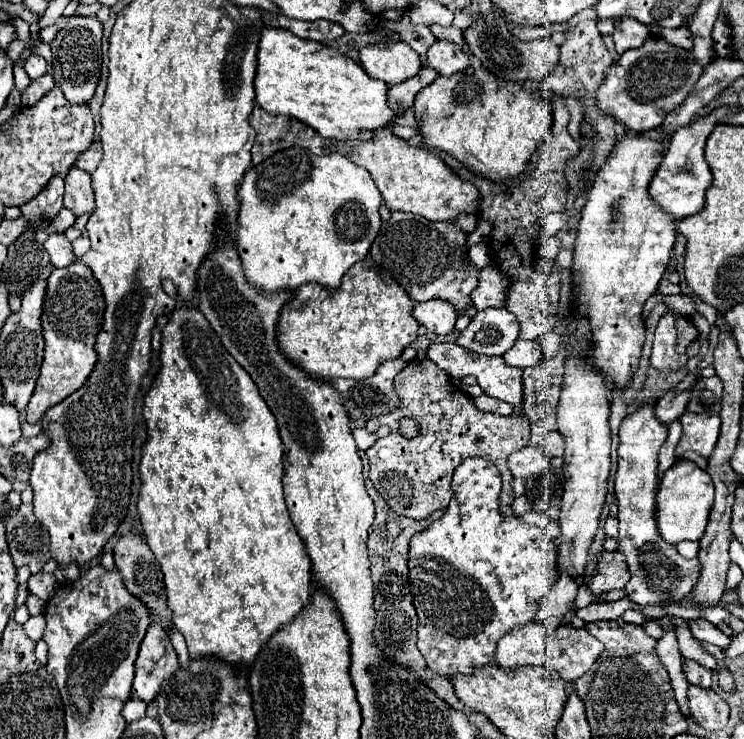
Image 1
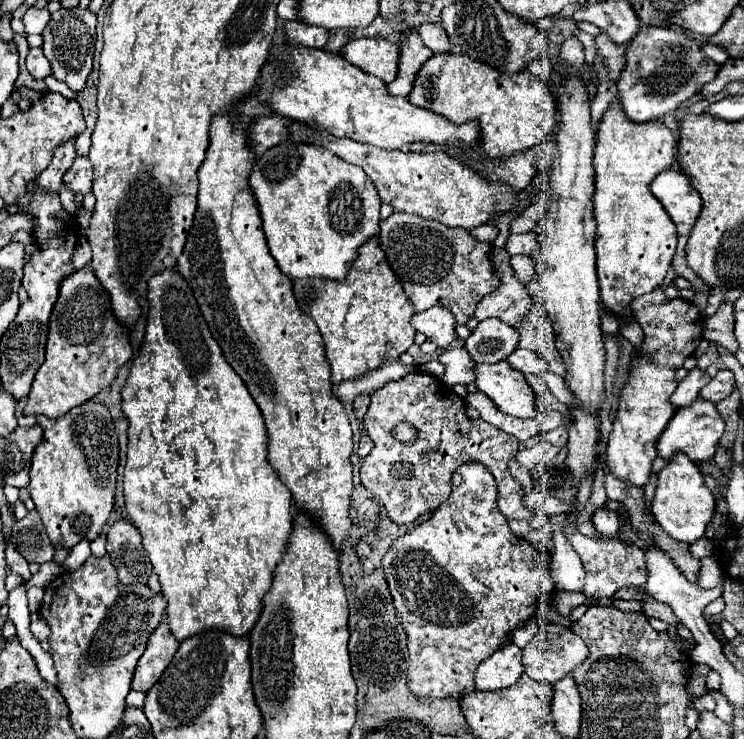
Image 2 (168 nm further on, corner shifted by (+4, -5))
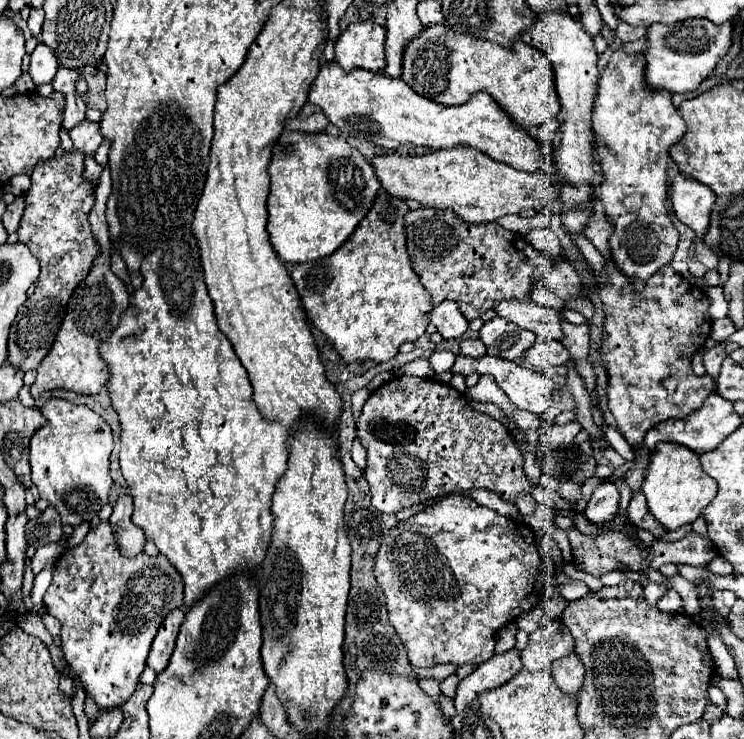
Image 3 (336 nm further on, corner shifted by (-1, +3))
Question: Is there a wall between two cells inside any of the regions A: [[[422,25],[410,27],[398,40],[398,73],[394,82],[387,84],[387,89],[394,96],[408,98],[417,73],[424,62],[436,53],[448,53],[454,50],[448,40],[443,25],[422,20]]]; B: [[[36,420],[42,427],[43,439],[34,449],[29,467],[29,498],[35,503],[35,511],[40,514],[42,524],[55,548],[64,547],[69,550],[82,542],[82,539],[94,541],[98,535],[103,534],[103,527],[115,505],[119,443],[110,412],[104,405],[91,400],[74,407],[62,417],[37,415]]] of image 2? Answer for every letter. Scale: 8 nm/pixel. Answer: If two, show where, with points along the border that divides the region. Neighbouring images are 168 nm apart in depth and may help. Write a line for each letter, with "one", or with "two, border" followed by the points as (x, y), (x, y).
A: two, border (416, 26), (419, 37), (433, 53)
B: one

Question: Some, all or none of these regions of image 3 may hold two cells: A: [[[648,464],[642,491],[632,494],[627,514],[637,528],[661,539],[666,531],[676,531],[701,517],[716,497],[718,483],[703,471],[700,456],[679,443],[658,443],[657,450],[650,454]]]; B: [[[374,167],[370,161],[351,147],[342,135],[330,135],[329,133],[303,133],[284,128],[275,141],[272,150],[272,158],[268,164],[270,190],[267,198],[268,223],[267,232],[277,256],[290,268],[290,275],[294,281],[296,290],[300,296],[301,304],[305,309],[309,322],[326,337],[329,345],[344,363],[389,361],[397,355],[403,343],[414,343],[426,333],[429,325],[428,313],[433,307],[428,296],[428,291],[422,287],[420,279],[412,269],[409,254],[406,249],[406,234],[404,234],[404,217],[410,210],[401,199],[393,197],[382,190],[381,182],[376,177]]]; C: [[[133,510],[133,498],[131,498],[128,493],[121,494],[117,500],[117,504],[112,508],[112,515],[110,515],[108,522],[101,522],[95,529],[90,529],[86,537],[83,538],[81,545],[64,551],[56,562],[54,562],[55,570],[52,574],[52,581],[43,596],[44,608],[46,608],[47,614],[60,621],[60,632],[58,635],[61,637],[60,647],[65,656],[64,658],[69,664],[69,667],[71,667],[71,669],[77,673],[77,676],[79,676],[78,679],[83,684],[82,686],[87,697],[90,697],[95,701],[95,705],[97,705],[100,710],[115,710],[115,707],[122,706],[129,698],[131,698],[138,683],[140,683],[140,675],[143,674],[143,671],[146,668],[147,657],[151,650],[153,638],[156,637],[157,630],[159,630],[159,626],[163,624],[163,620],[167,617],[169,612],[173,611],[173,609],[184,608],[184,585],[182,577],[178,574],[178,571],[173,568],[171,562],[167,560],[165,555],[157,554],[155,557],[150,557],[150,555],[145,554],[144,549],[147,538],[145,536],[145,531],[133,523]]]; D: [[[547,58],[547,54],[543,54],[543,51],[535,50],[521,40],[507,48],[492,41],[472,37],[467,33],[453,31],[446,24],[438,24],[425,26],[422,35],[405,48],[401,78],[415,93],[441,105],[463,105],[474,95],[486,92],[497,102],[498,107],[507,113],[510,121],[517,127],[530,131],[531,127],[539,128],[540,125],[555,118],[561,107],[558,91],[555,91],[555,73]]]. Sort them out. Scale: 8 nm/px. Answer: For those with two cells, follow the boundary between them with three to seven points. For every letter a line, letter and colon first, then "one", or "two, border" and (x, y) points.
A: two, border (641, 491), (648, 510), (666, 530)
B: two, border (381, 189), (350, 237), (332, 254), (313, 261), (299, 262), (290, 268)
C: two, border (108, 522), (115, 543), (122, 554), (131, 557), (144, 552)
D: one

